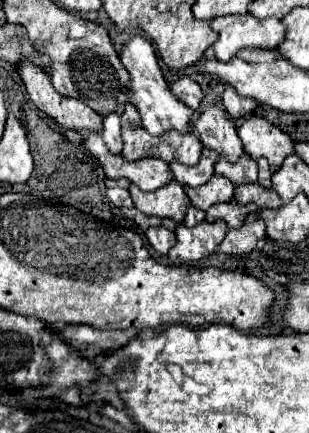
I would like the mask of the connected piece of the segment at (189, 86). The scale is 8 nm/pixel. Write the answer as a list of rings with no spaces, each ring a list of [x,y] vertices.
[[[183,76],[176,83],[170,85],[172,92],[184,103],[188,103],[190,107],[198,107],[200,101],[204,97],[201,87],[198,87],[188,76]]]

